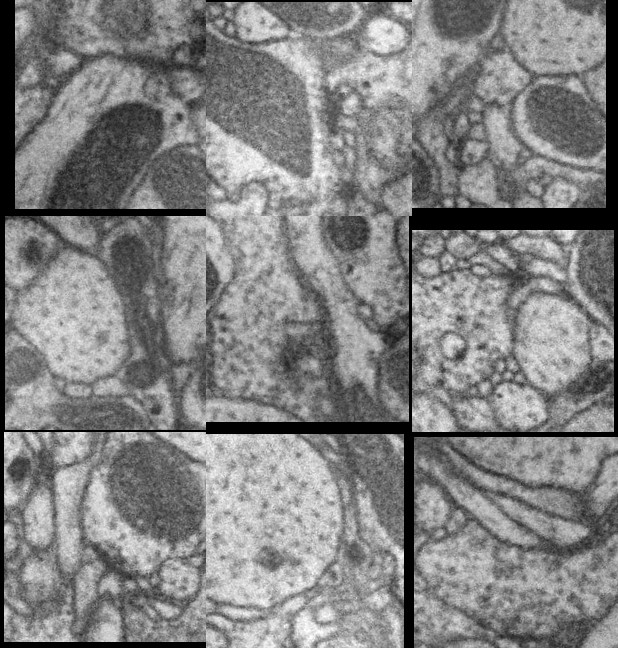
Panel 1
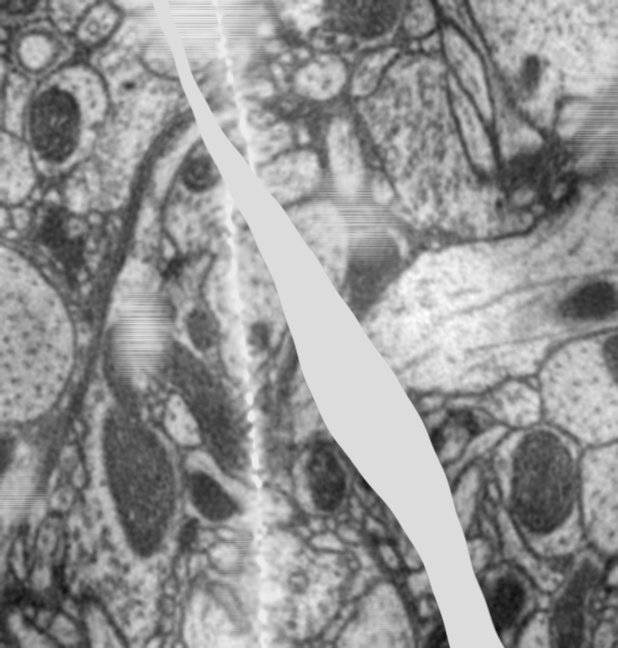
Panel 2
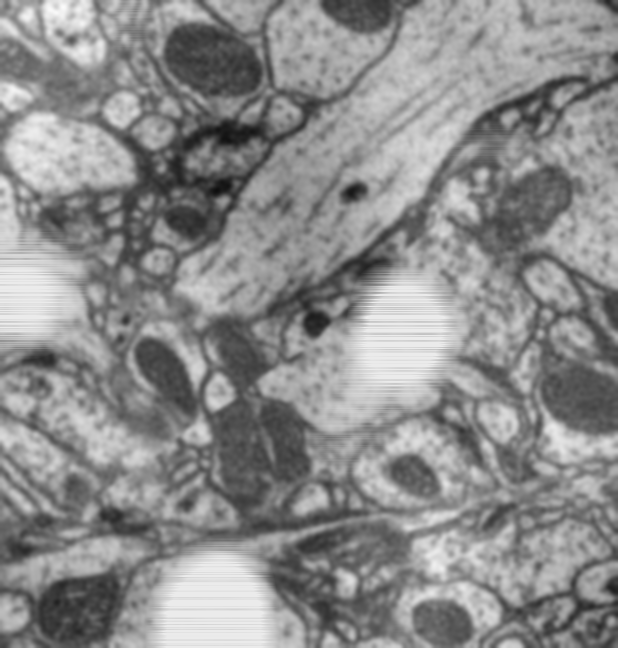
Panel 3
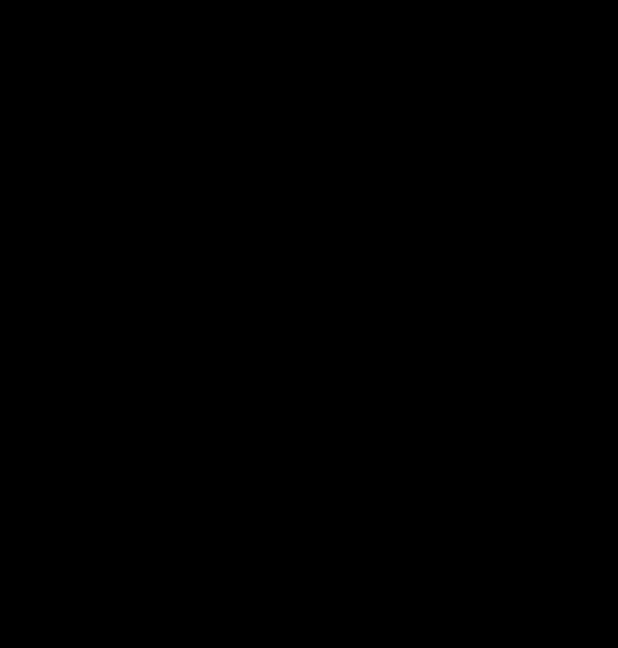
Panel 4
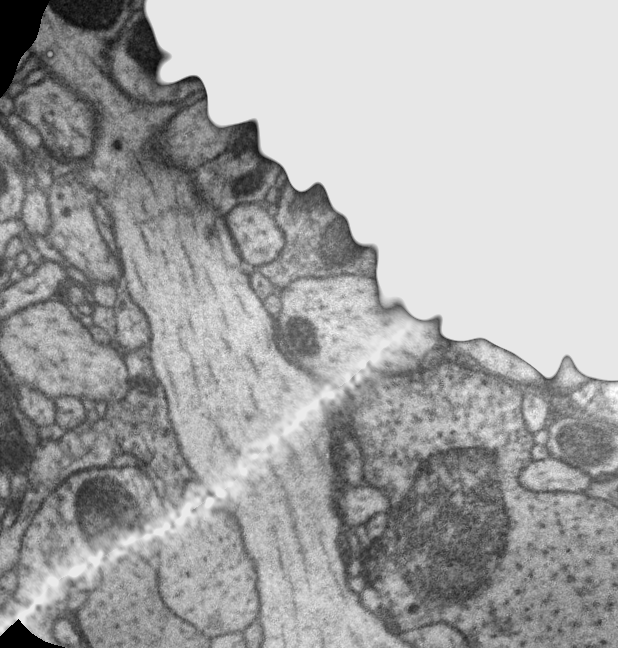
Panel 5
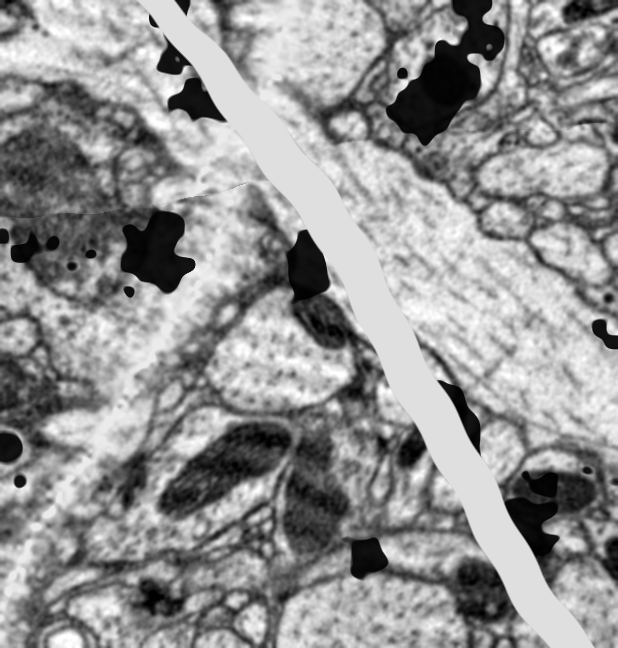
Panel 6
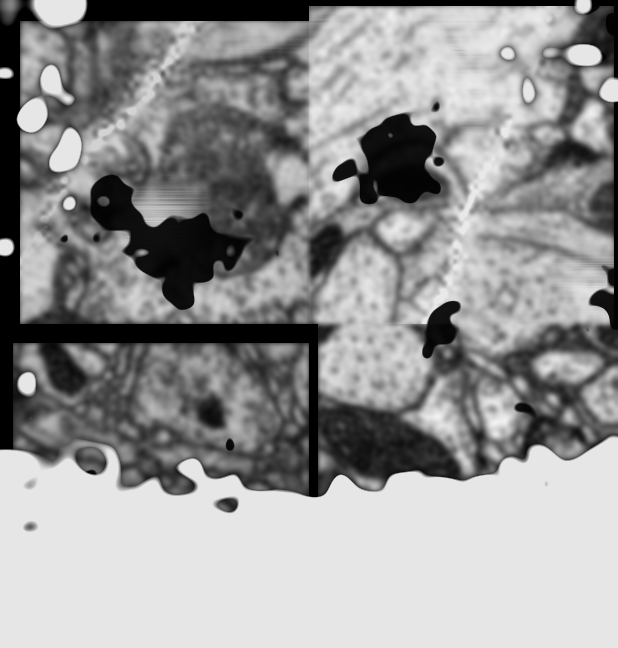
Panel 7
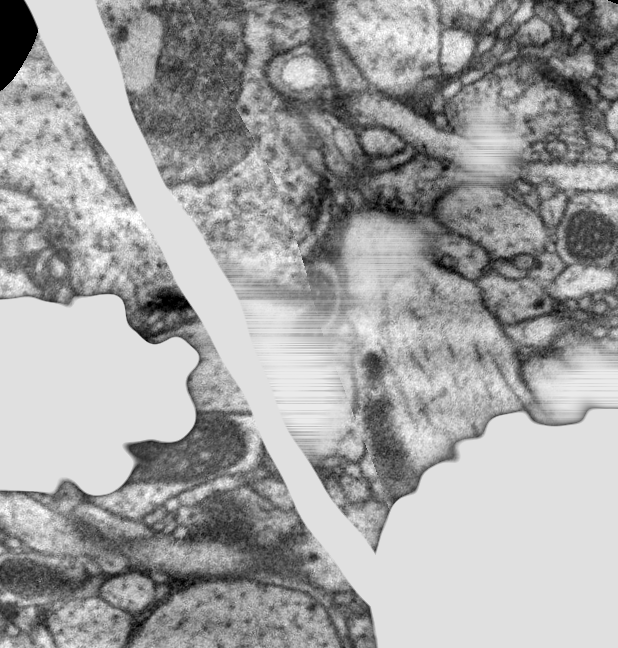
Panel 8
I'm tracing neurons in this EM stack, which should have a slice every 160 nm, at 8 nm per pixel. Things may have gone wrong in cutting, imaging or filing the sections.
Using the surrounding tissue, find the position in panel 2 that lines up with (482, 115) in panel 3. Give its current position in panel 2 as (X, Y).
(542, 222)

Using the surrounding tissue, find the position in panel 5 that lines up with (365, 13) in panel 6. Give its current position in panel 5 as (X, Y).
(175, 591)

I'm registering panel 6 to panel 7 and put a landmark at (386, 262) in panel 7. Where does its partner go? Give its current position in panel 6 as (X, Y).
(554, 565)

